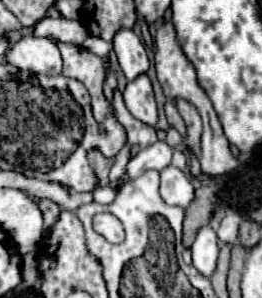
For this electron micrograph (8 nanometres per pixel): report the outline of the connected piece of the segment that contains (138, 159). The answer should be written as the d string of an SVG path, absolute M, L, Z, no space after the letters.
M156 141L154 145L142 149L138 155L130 157L126 171L122 175L122 181L136 179L138 175L142 175L148 169L162 171L164 167L170 165L170 159L172 159L172 147L168 147L166 141Z

